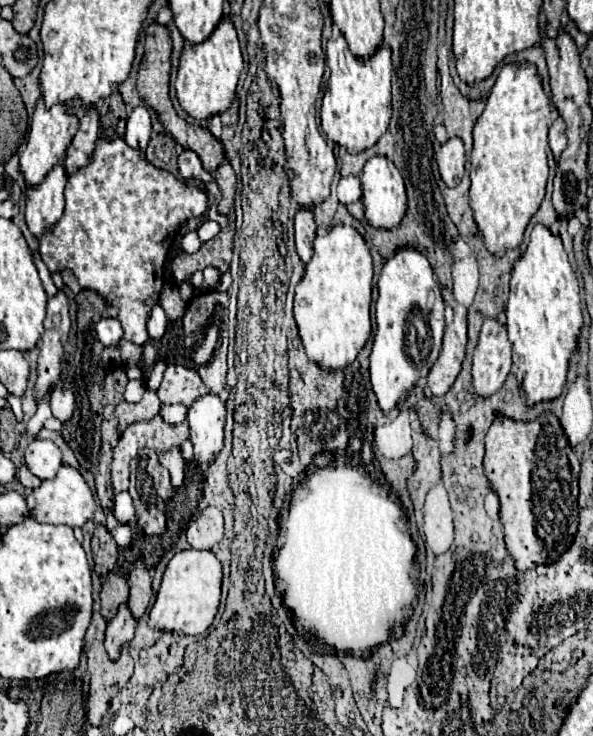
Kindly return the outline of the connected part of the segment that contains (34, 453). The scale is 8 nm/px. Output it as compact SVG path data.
M32 440L26 450L26 466L40 480L52 480L62 466L62 454L50 440Z

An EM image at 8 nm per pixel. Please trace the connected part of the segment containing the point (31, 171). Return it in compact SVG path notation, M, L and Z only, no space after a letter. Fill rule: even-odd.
M42 98L38 100L36 112L34 112L32 124L30 124L28 144L26 144L26 150L20 154L20 166L18 166L28 188L36 188L36 184L42 184L44 176L48 176L48 172L56 164L62 164L62 160L66 156L66 148L72 142L72 136L76 134L76 130L78 130L78 118L70 116L64 104L56 104L50 110L46 110L42 104Z

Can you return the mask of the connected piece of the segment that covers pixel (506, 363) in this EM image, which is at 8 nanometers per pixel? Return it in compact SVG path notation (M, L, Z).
M484 320L478 346L472 360L472 386L478 398L496 394L512 366L512 344L508 342L506 328L498 320Z

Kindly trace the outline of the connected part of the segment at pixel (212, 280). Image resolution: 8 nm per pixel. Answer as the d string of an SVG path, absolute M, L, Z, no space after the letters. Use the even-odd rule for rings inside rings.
M206 267L203 270L204 280L202 284L202 289L204 291L215 290L219 284L220 276L221 274L217 268Z

